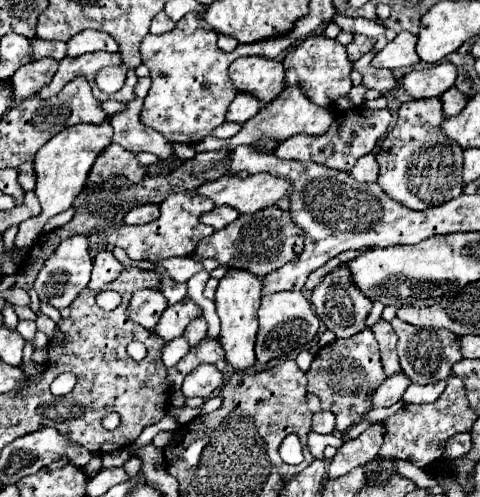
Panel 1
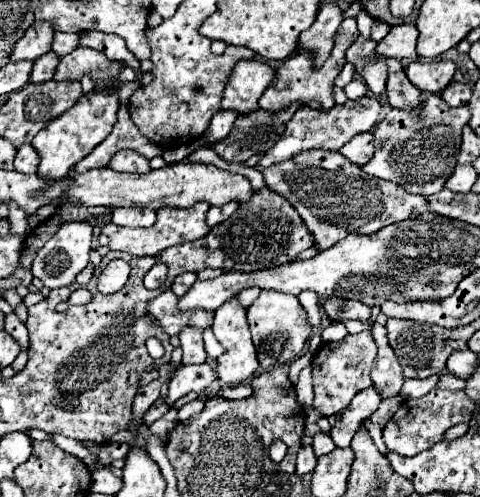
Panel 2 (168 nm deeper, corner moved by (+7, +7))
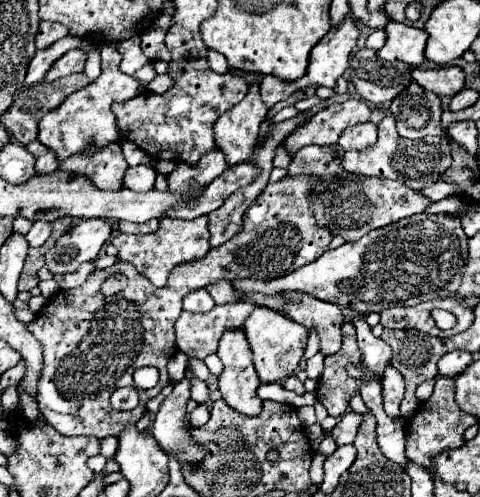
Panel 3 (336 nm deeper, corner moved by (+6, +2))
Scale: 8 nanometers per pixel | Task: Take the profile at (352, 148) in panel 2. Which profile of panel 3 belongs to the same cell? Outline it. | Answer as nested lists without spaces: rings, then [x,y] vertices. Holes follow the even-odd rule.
[[[372,122],[350,126],[350,130],[344,130],[338,140],[338,144],[344,150],[364,150],[374,146],[374,142],[376,142],[376,126]]]

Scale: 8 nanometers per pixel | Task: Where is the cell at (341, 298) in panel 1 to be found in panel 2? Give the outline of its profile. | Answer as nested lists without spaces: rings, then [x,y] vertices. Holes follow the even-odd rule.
[[[327,297],[323,301],[323,311],[327,317],[339,317],[337,321],[349,321],[349,319],[369,319],[371,307],[361,301],[345,301],[339,297]]]

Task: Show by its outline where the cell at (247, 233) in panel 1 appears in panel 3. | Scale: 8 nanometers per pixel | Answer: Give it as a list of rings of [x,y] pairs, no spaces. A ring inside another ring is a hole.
[[[298,174],[298,178],[282,178],[274,184],[268,184],[264,194],[258,196],[258,200],[248,208],[244,216],[244,230],[236,234],[230,242],[212,248],[206,258],[190,264],[180,264],[172,270],[168,286],[156,288],[150,286],[148,278],[138,274],[130,262],[116,262],[114,266],[92,272],[88,280],[74,288],[74,290],[64,290],[58,292],[50,298],[50,302],[44,306],[44,310],[38,314],[38,318],[28,324],[28,330],[34,334],[34,338],[42,344],[44,348],[44,370],[38,382],[38,406],[40,412],[44,414],[46,422],[54,426],[60,434],[66,436],[94,436],[94,438],[106,438],[106,436],[118,436],[130,422],[138,422],[146,410],[146,402],[156,396],[168,382],[168,372],[166,372],[166,362],[170,356],[176,354],[174,346],[174,322],[178,320],[178,314],[182,312],[182,298],[194,290],[206,288],[218,280],[242,280],[242,278],[252,278],[252,280],[274,280],[280,276],[290,274],[292,270],[314,262],[320,254],[328,250],[328,244],[332,242],[330,230],[318,226],[314,214],[310,214],[310,192],[316,190],[324,182],[334,182],[334,178],[310,178],[306,174]],[[122,274],[128,278],[128,284],[124,290],[120,290],[114,296],[102,296],[100,286],[104,280],[110,276]],[[142,366],[154,366],[160,370],[160,380],[154,388],[142,390],[138,388],[140,394],[140,404],[134,410],[120,412],[110,406],[110,396],[114,390],[122,386],[132,386],[136,388],[132,374],[136,368]]]

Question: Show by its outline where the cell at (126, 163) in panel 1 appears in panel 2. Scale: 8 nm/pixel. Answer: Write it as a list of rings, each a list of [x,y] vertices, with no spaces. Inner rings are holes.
[[[121,149],[117,151],[111,161],[107,163],[109,169],[113,171],[119,171],[119,173],[149,173],[151,167],[149,167],[149,159],[145,159],[143,155],[131,151],[131,149]]]

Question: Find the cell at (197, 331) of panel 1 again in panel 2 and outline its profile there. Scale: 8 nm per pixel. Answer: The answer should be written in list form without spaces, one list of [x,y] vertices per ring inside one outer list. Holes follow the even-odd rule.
[[[187,325],[187,329],[183,329],[179,333],[179,341],[181,341],[181,349],[183,349],[183,365],[205,363],[207,353],[203,347],[201,329],[193,329],[191,325]]]

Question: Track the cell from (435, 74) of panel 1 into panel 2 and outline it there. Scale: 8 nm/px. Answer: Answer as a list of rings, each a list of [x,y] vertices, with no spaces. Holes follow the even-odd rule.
[[[429,61],[429,63],[409,63],[405,73],[417,89],[427,93],[441,93],[453,79],[455,73],[453,61]]]

